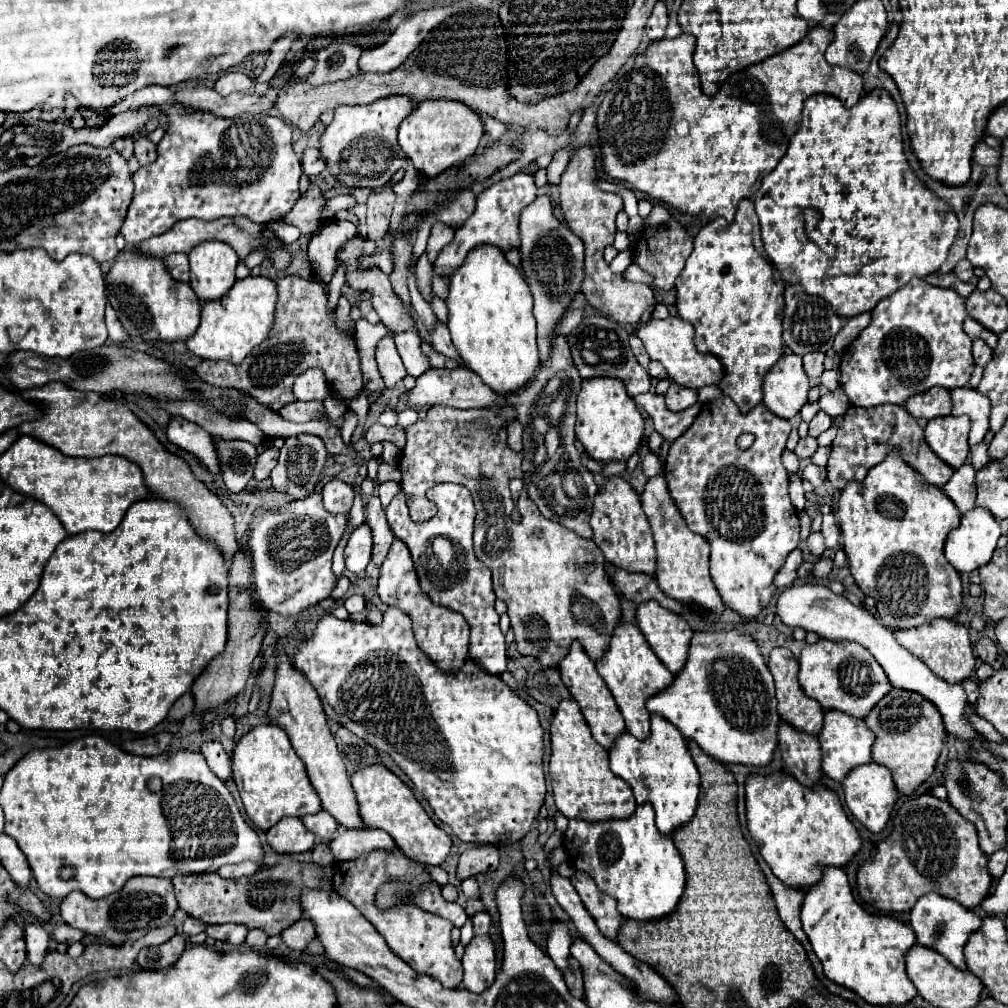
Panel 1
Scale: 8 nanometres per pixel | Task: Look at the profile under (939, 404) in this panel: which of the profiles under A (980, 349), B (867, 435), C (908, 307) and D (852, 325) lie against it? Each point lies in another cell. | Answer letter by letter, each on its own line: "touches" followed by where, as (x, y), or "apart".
A: apart
B: touches (908, 412)
C: touches (927, 390)
D: apart

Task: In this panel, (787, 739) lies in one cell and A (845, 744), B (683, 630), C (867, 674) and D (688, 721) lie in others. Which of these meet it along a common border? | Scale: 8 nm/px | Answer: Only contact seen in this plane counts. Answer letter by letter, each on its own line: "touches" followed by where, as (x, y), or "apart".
A: touches (820, 754)
B: apart
C: apart
D: touches (776, 734)

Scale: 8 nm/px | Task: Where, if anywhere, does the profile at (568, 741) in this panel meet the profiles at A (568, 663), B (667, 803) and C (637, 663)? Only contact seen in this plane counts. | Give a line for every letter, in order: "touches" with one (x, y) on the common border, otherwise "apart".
A: touches (587, 723)
B: touches (621, 777)
C: apart

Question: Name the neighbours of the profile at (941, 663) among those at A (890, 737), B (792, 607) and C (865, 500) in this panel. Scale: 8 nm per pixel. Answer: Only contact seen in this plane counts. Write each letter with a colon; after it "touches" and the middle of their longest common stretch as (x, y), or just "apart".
A: apart
B: touches (922, 660)
C: touches (923, 623)

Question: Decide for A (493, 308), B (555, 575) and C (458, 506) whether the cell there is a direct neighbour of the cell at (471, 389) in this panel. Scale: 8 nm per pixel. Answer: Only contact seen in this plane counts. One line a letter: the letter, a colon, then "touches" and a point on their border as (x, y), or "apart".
A: touches (484, 382)
B: touches (458, 408)
C: apart

